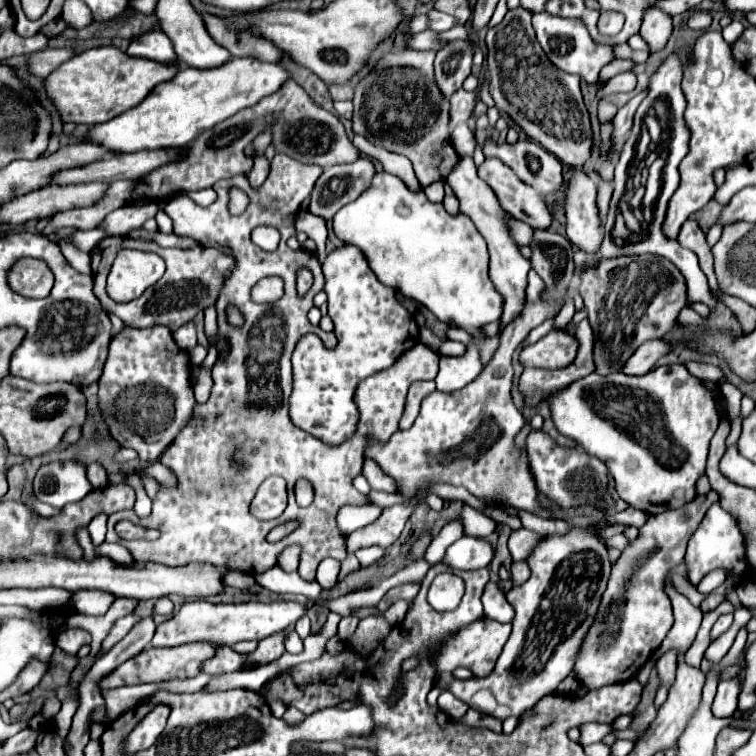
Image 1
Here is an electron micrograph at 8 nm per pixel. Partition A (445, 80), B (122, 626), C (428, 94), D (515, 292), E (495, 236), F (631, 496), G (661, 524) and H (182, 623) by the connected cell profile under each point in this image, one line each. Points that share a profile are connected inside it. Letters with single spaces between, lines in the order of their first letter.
A
B
C
D E
F
G
H

